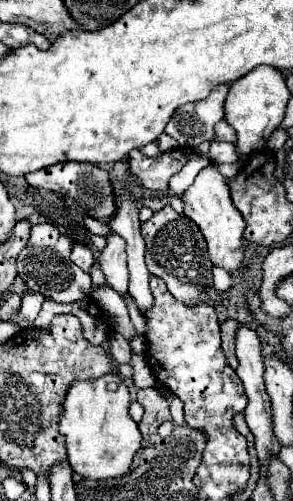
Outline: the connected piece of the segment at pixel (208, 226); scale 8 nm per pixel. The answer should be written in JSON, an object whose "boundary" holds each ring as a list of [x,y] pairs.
{"boundary":[[[211,163],[203,171],[199,171],[199,175],[195,177],[195,183],[187,191],[183,191],[181,201],[183,201],[185,217],[189,217],[203,233],[213,265],[223,267],[229,273],[237,271],[243,263],[243,247],[241,245],[243,245],[245,221],[243,221],[241,213],[237,211],[237,207],[233,205],[227,179],[219,173],[219,169]]]}

